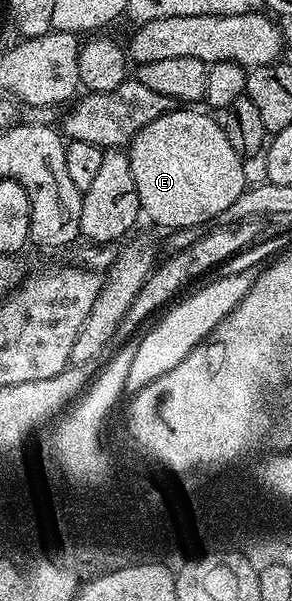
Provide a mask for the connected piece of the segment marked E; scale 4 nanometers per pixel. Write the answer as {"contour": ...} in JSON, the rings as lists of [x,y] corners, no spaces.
{"contour":[[[176,108],[143,127],[128,149],[130,169],[136,183],[140,211],[159,226],[170,230],[193,230],[195,226],[222,217],[247,187],[244,159],[229,143],[222,123],[197,108]]]}

